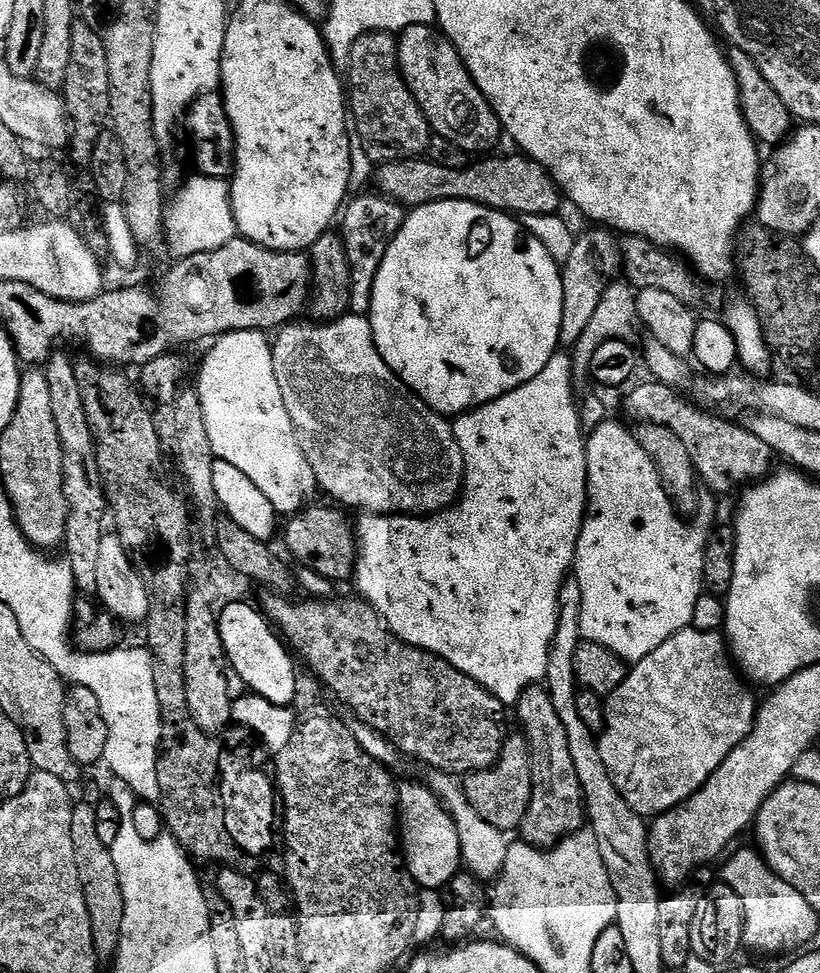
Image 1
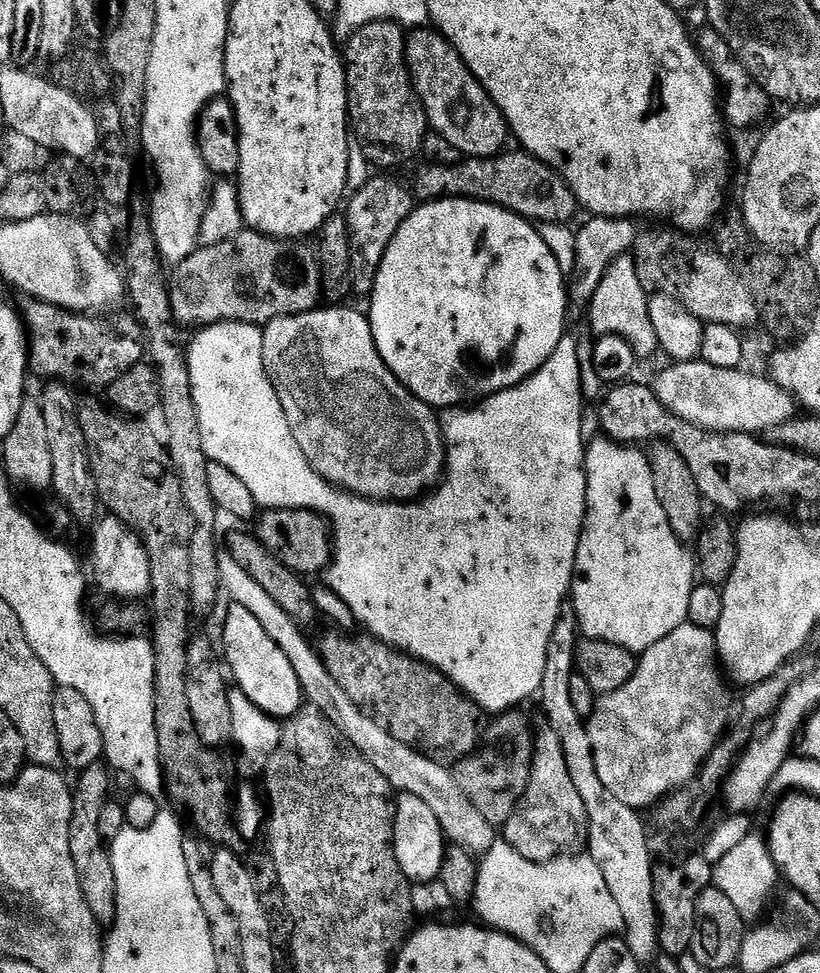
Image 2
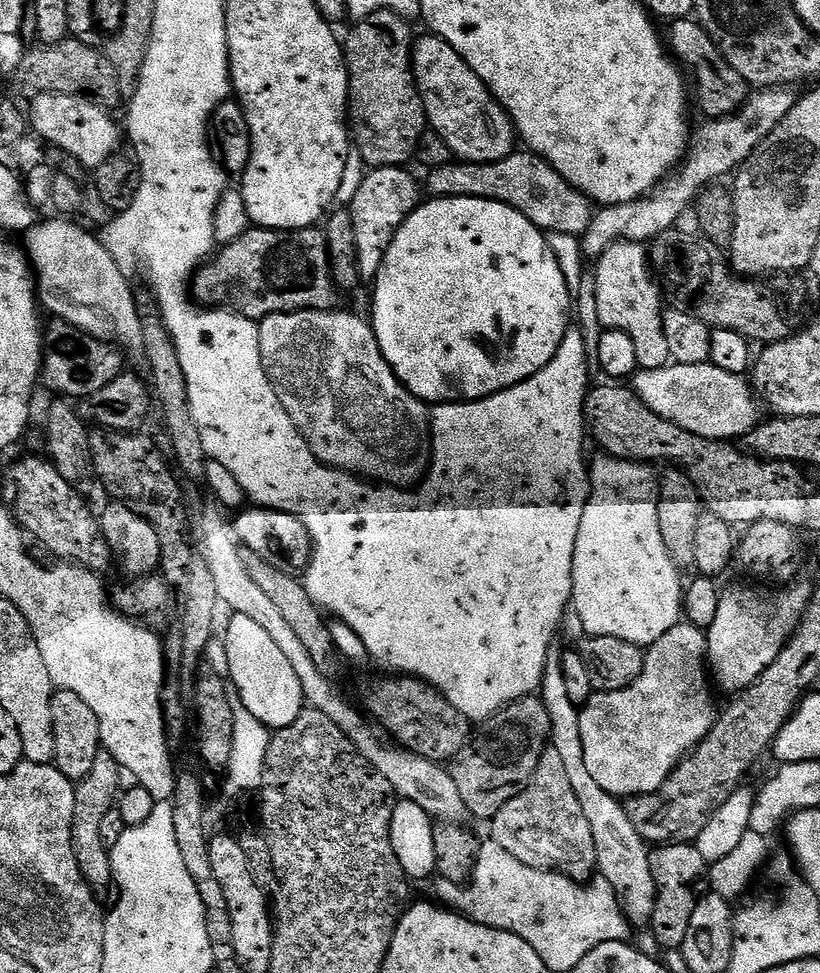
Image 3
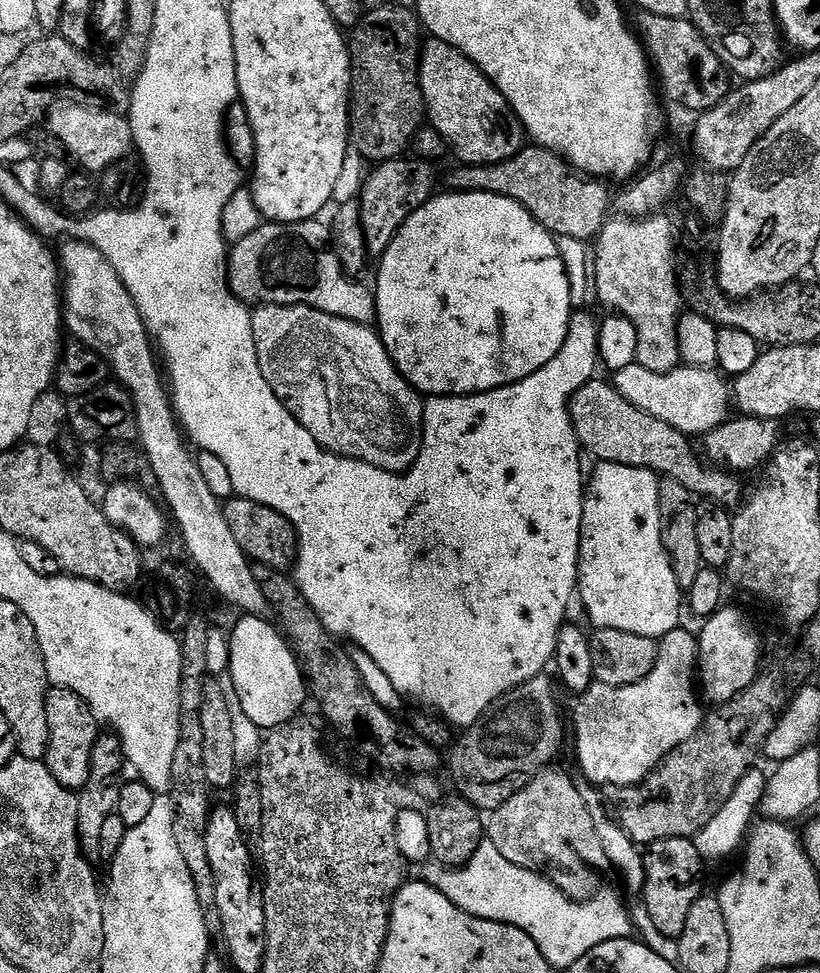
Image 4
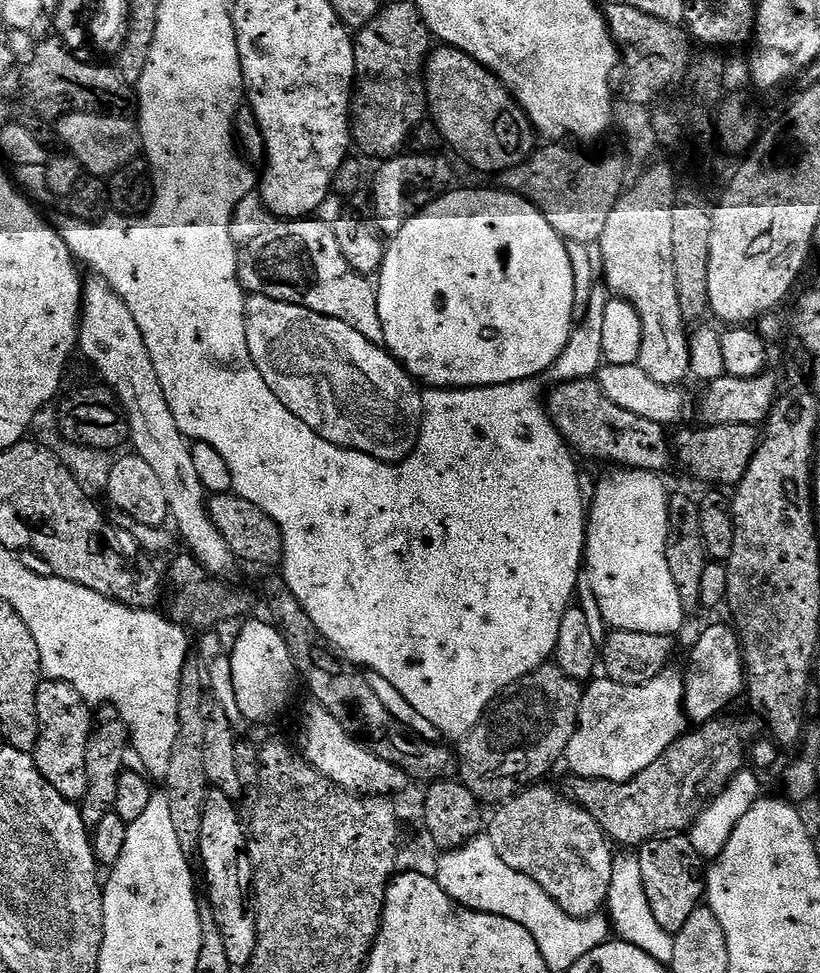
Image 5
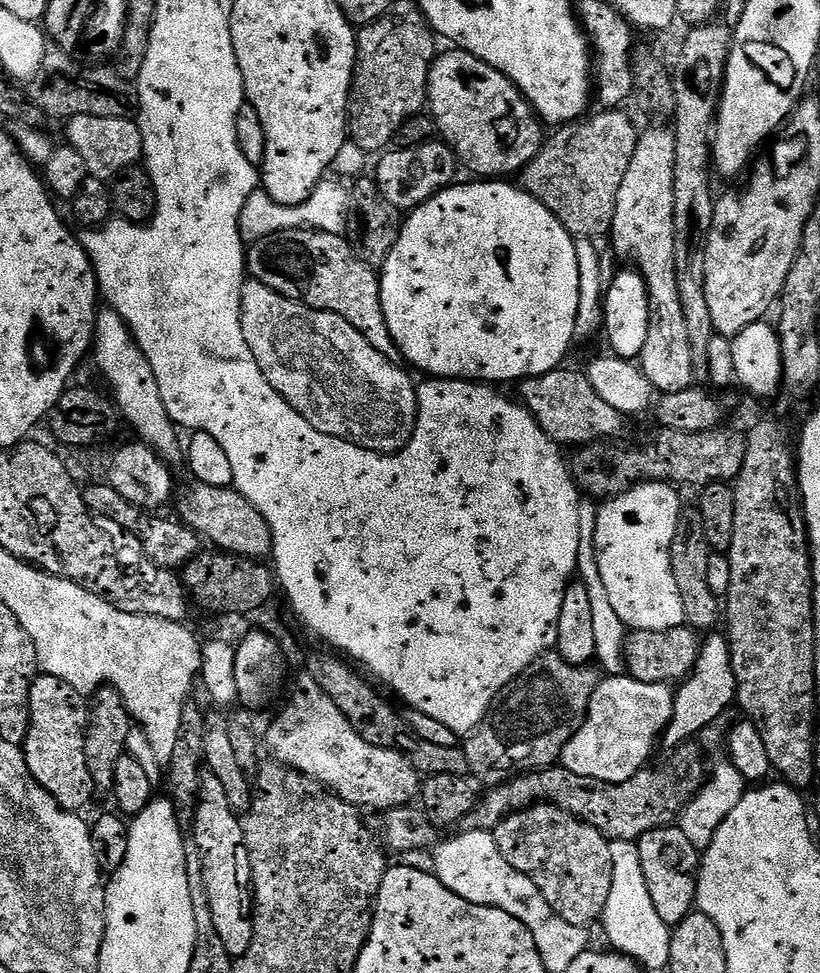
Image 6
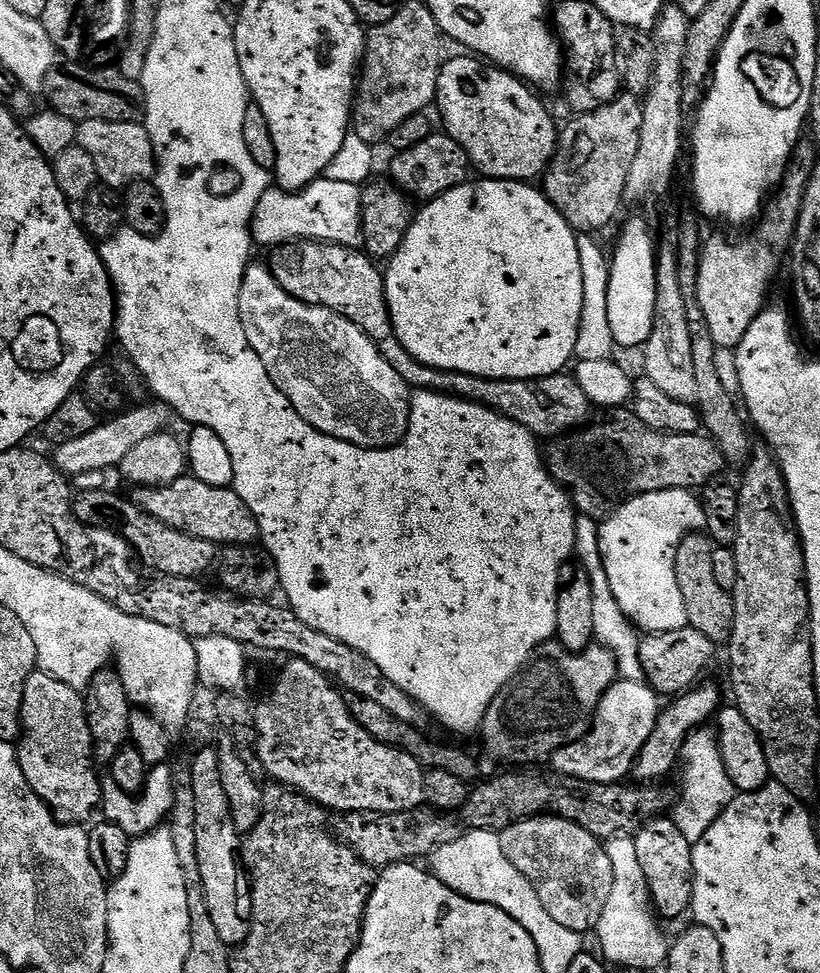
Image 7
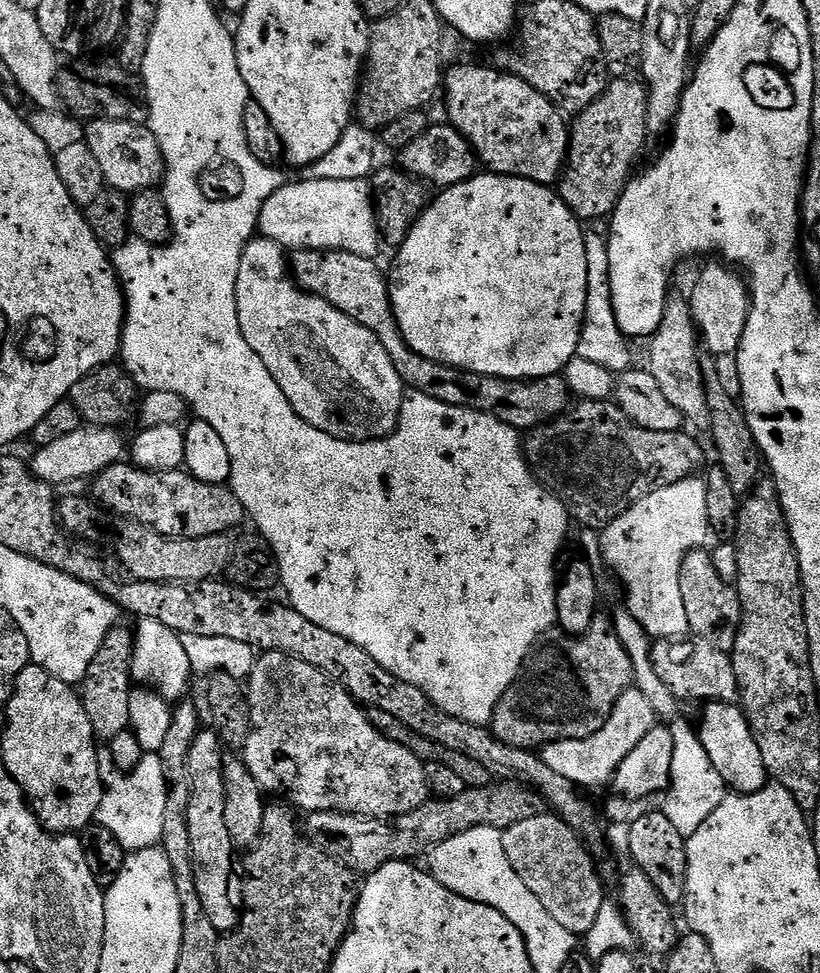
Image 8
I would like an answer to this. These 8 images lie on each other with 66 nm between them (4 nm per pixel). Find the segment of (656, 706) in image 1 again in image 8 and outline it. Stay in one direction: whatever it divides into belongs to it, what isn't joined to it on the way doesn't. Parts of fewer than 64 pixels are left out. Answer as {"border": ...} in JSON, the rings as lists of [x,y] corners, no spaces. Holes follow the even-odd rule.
{"border":[[[633,686],[618,698],[606,726],[598,730],[598,734],[590,734],[585,740],[559,740],[553,744],[546,744],[542,749],[542,755],[546,766],[570,778],[570,782],[579,784],[581,789],[596,788],[599,784],[611,785],[612,775],[622,766],[622,760],[646,734],[650,734],[652,728],[657,727],[658,717],[656,711],[650,706],[646,694],[642,694],[639,688]]]}

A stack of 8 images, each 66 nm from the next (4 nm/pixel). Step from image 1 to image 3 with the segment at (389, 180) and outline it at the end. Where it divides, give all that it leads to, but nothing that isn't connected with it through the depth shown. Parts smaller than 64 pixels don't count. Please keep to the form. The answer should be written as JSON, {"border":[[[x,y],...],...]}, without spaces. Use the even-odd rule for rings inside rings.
{"border":[[[514,150],[498,162],[470,164],[453,162],[427,173],[426,188],[436,198],[482,198],[502,202],[526,217],[535,228],[547,234],[570,234],[580,238],[590,226],[594,205],[578,189],[570,186],[554,166],[527,150]]]}

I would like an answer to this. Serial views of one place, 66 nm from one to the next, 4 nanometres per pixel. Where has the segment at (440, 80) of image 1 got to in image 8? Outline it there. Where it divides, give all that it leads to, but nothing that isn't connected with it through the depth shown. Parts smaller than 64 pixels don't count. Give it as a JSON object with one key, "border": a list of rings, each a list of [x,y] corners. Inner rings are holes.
{"border":[[[456,64],[447,69],[442,80],[442,100],[448,103],[447,123],[463,134],[476,152],[477,161],[484,164],[489,173],[497,176],[517,176],[530,182],[549,186],[559,181],[568,159],[570,124],[565,113],[548,99],[530,82],[508,72],[502,72],[495,66],[487,68],[484,64]]]}

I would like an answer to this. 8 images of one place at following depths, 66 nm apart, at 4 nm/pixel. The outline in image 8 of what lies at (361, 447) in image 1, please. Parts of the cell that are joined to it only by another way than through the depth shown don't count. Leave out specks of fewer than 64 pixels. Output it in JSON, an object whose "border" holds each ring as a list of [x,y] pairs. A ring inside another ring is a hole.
{"border":[[[263,238],[249,240],[238,266],[236,305],[238,326],[242,326],[250,350],[266,362],[266,370],[270,370],[282,394],[286,394],[290,406],[310,426],[339,440],[357,442],[381,440],[396,431],[406,389],[398,370],[394,370],[394,362],[390,362],[390,354],[386,354],[382,342],[366,326],[297,285],[290,275],[290,260],[281,244]]]}

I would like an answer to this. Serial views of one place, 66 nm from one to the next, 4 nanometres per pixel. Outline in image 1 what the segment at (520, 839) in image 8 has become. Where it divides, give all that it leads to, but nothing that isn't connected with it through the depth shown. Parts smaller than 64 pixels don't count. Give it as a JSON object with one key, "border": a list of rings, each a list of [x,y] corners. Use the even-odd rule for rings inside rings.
{"border":[[[540,684],[528,687],[520,695],[514,712],[517,712],[523,735],[528,740],[532,786],[531,804],[524,815],[520,834],[525,843],[547,850],[583,827],[586,820],[584,795],[571,757],[566,726],[550,701],[547,689]]]}

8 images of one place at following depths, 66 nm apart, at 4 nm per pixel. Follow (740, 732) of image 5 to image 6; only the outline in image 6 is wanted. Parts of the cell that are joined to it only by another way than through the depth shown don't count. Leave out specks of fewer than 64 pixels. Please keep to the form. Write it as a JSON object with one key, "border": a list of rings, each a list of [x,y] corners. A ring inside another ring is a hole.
{"border":[[[699,743],[682,744],[669,755],[672,757],[665,764],[660,764],[657,768],[645,766],[638,774],[634,774],[634,778],[626,778],[626,782],[617,784],[607,784],[598,778],[582,778],[582,774],[573,774],[562,766],[524,772],[520,776],[513,776],[505,784],[489,787],[485,791],[488,793],[477,799],[475,808],[463,820],[462,828],[465,832],[493,830],[512,813],[545,803],[588,823],[609,841],[636,842],[650,830],[670,828],[679,821],[685,806],[704,786],[706,764],[704,768],[703,754],[705,755]]]}

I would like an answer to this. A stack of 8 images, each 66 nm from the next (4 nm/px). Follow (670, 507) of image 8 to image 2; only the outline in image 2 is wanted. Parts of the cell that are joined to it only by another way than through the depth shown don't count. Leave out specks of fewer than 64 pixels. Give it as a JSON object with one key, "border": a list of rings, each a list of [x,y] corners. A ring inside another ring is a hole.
{"border":[[[599,438],[587,445],[584,453],[584,469],[586,470],[586,502],[588,509],[584,515],[584,529],[580,531],[578,554],[576,555],[576,574],[572,577],[570,607],[576,611],[576,620],[580,624],[581,633],[589,640],[614,642],[614,646],[622,646],[626,650],[643,654],[654,646],[654,642],[662,642],[666,634],[674,634],[678,626],[688,623],[690,610],[690,594],[698,583],[698,565],[693,549],[685,541],[670,530],[670,522],[666,518],[666,510],[662,510],[662,502],[658,502],[658,490],[654,490],[654,474],[650,470],[647,455],[639,447],[620,444],[616,440]]]}

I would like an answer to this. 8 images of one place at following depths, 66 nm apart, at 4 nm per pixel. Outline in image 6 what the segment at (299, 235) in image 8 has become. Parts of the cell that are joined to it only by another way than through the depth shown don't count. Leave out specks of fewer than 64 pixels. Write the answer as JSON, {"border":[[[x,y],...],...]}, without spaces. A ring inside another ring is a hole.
{"border":[[[325,178],[314,190],[314,194],[306,202],[298,206],[282,206],[282,202],[274,202],[270,194],[257,190],[246,200],[240,215],[240,237],[245,245],[251,246],[264,238],[277,236],[288,230],[309,228],[315,232],[325,232],[335,236],[344,236],[348,231],[348,194],[349,189],[343,188],[336,178]]]}

